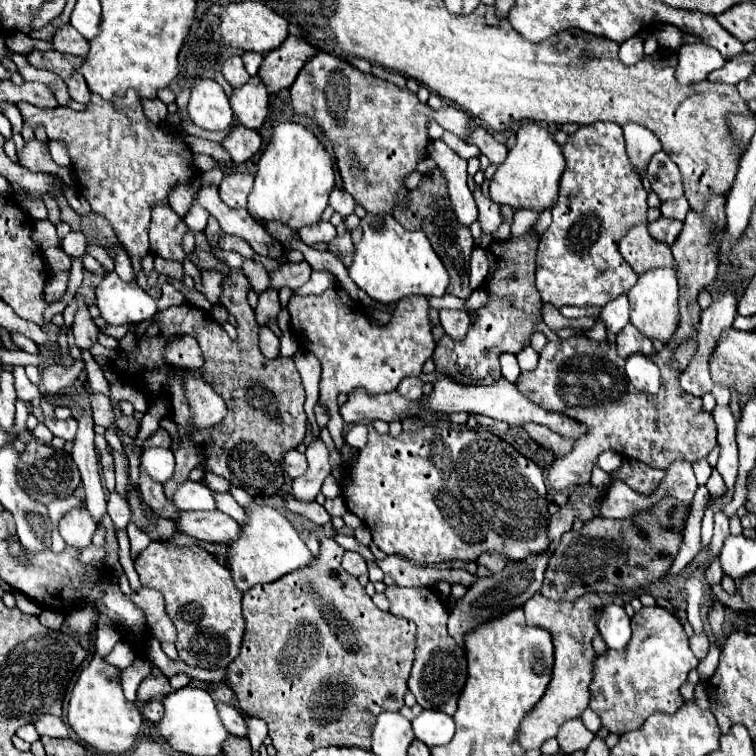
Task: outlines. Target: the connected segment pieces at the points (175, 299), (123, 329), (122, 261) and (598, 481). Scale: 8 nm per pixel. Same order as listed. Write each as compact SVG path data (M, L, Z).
M170 283L163 284L161 290L161 298L157 299L158 311L184 303L184 295L177 291Z
M108 324L101 329L101 332L114 337L117 340L121 340L121 338L123 338L123 336L125 336L125 334L131 330L131 328L137 328L137 326L135 326L135 324L127 324L127 326L113 326Z
M115 244L113 252L115 252L115 272L123 280L133 280L135 274L133 274L133 266L131 266L131 258L129 258L127 250L121 244Z
M595 466L595 468L593 468L593 476L591 476L591 484L593 484L595 488L599 488L599 490L603 492L603 490L607 488L609 480L611 480L611 476L609 476L607 472L599 470L599 466Z

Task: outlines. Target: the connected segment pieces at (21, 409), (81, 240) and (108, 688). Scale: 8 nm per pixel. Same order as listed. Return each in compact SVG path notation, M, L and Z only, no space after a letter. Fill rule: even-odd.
M17 400L15 408L15 436L19 436L19 432L25 430L25 420L29 416L29 408L27 408L27 402L21 402L21 400Z
M69 232L63 242L61 242L61 248L65 250L65 254L69 256L83 256L85 254L85 246L87 246L87 238L83 232Z
M101 614L97 629L95 655L91 664L87 668L83 668L83 672L81 672L81 676L71 692L67 720L69 720L69 726L75 730L75 734L83 742L87 742L89 746L93 746L101 752L107 752L107 754L123 754L133 746L135 736L139 734L141 714L135 708L135 704L123 696L119 670L115 666L107 664L103 659L121 639L118 628L107 616Z

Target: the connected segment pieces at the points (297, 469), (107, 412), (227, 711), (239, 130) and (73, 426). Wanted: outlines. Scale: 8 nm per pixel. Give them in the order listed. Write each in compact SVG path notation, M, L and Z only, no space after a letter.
M297 450L287 452L287 456L283 458L283 468L285 468L285 472L291 478L297 478L297 476L305 474L307 472L307 458L305 458L305 454L301 454Z
M89 392L89 398L91 398L91 406L93 406L95 424L99 424L103 428L115 426L115 418L113 418L113 410L111 410L109 398L103 396L103 394L95 394L95 392Z
M219 702L219 714L221 714L221 720L223 720L225 728L227 728L233 736L237 736L237 738L247 738L245 716L243 716L237 708Z
M237 124L221 140L221 146L231 154L231 160L235 164L241 164L241 162L249 160L261 148L261 136L257 130L243 128L241 124Z
M43 418L45 426L59 438L65 440L75 440L75 432L77 432L77 420L69 418L69 420L57 420L57 418Z

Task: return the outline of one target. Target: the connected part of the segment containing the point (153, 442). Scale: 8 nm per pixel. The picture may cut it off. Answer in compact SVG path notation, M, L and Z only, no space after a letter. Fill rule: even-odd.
M159 428L145 444L143 448L151 448L151 446L163 446L163 448L171 448L171 434L165 428Z

